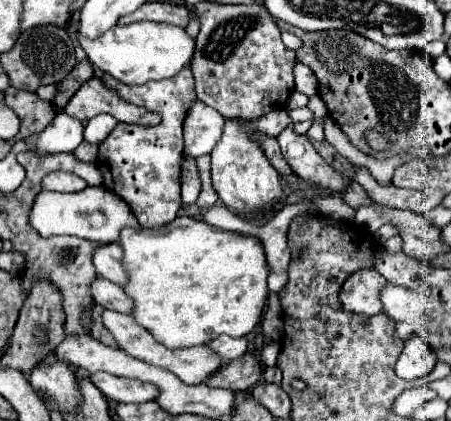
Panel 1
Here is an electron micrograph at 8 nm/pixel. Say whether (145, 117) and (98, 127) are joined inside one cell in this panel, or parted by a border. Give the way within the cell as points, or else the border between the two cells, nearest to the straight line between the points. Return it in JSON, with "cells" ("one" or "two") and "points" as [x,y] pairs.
{"cells":"two","points":[[88,121],[96,117],[96,115],[100,115],[100,113],[109,113],[110,115],[113,115],[119,122]]}

